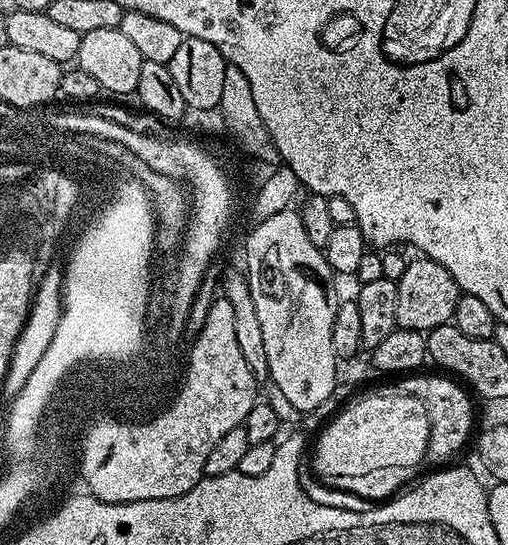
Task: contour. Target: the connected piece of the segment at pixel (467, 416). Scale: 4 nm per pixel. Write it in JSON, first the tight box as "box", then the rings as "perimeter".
{"box":[398,373,477,465],"perimeter":[[[411,373],[400,378],[398,390],[402,394],[417,397],[427,407],[431,428],[429,429],[426,462],[428,464],[435,463],[431,465],[443,465],[454,460],[451,458],[466,445],[467,438],[471,435],[471,422],[475,423],[477,419],[477,411],[476,408],[471,408],[472,396],[466,386],[460,385],[454,378],[443,373],[423,374]]]}

